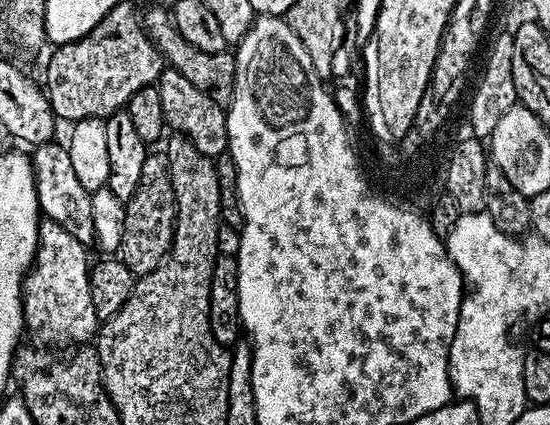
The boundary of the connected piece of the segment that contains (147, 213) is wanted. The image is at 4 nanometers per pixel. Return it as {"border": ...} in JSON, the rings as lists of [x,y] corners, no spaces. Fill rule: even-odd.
{"border":[[[149,151],[146,162],[142,162],[142,178],[138,178],[138,190],[126,202],[122,242],[118,259],[139,278],[153,272],[168,259],[176,229],[176,195],[168,169],[167,151]]]}

